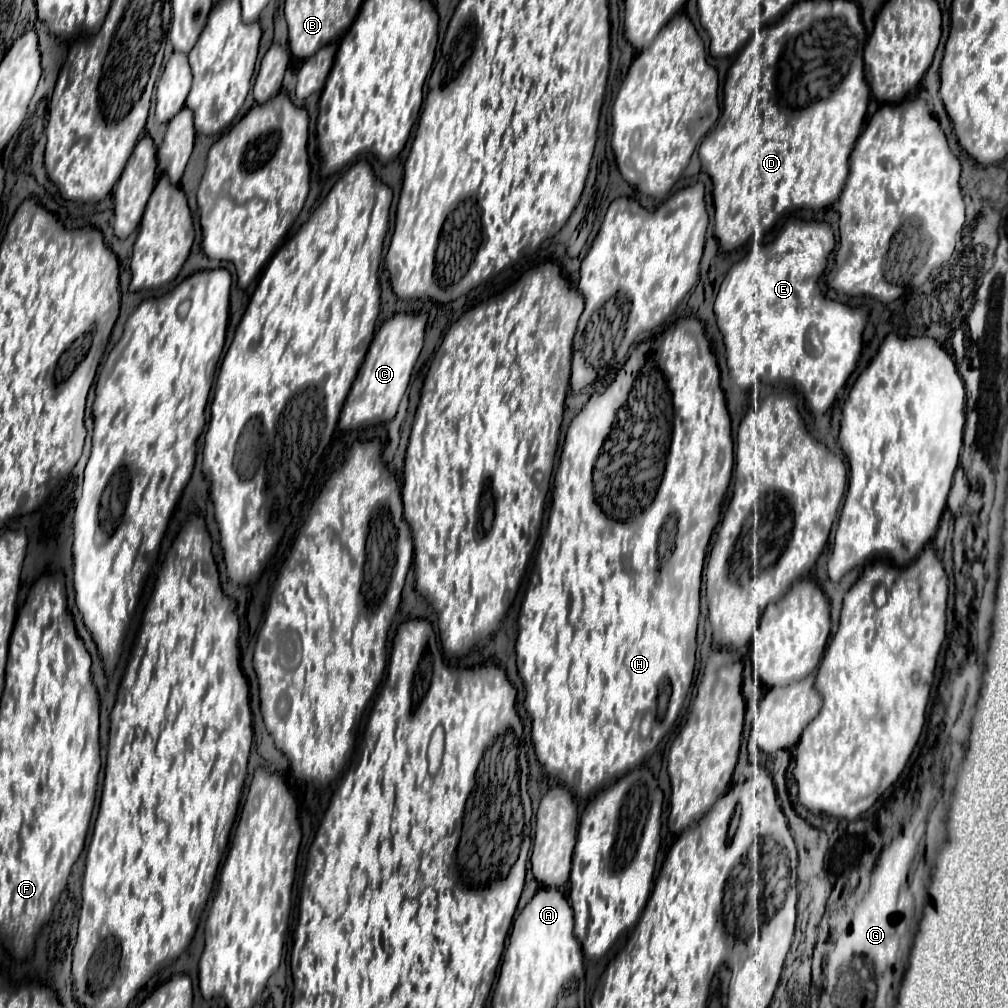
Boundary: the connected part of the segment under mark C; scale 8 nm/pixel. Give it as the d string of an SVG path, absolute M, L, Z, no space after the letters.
M397 312L381 324L381 328L373 336L367 356L353 380L349 396L343 404L343 410L339 416L341 430L361 428L361 426L377 424L377 422L389 422L395 416L397 406L411 380L413 366L423 348L425 324L427 324L425 312Z

